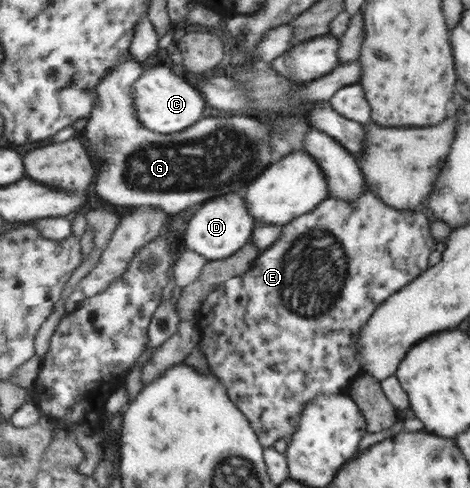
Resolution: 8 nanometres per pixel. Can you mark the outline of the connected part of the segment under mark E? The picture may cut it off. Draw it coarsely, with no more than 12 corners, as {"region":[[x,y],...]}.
{"region":[[368,185],[210,290],[201,348],[259,442],[364,373],[430,268],[426,211]]}

